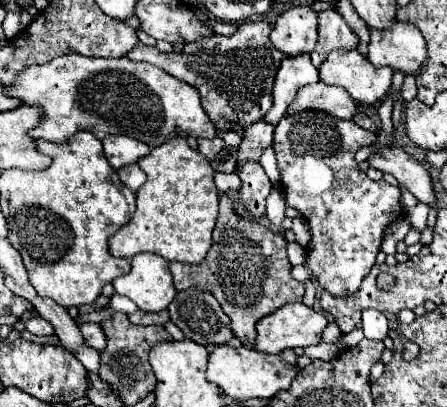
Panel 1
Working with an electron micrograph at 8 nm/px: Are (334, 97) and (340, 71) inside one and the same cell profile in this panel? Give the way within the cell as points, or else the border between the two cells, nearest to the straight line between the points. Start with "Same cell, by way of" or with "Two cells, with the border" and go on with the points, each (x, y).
Two cells, with the border (319, 81), (344, 88), (360, 109)

